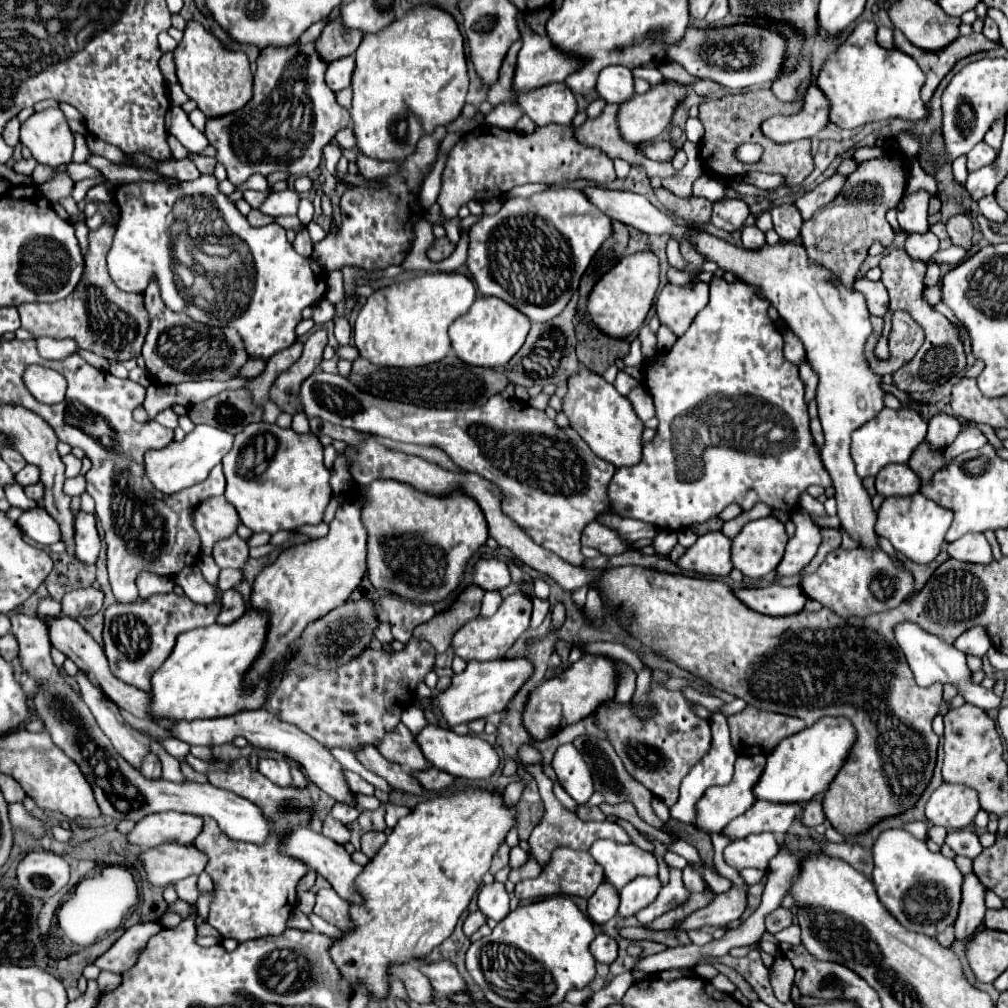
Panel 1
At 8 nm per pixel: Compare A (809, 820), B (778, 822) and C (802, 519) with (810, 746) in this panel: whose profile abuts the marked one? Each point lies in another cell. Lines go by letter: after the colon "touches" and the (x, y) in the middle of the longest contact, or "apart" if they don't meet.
A: touches (813, 797)
B: touches (781, 802)
C: apart

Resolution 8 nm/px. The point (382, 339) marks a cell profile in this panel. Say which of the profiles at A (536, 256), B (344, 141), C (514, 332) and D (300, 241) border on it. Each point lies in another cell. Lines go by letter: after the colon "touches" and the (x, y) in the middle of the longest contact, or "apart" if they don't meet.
A: touches (473, 282)
B: apart
C: touches (453, 321)
D: apart

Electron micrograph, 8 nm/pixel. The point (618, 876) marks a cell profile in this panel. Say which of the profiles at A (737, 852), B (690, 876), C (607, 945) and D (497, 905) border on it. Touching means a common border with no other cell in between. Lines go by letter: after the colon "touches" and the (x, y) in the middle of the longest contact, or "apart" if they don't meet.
A: apart
B: apart
C: apart
D: apart

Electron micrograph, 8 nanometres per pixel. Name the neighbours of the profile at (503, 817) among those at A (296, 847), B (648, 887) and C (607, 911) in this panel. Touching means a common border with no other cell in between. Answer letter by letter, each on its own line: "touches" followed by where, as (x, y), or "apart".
A: touches (357, 888)
B: apart
C: apart

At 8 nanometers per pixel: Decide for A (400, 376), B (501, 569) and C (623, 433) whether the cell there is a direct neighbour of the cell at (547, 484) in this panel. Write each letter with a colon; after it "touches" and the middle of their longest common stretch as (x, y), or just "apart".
A: touches (416, 404)
B: apart
C: touches (591, 448)

